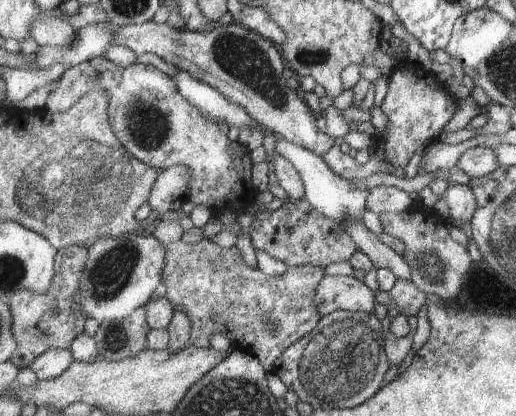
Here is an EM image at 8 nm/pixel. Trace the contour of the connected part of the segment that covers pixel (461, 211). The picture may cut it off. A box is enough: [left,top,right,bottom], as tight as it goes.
[443,183,478,224]

